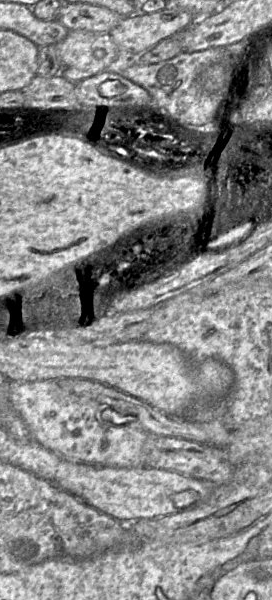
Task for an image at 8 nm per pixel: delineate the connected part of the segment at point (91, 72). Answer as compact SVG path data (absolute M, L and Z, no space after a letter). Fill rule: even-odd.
M73 30L69 31L66 38L56 46L61 61L60 75L73 83L78 83L104 71L119 55L119 47L110 33Z

